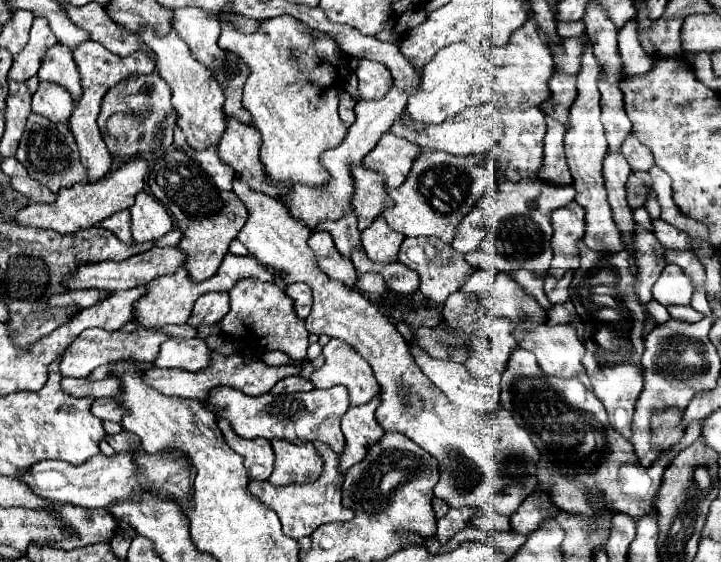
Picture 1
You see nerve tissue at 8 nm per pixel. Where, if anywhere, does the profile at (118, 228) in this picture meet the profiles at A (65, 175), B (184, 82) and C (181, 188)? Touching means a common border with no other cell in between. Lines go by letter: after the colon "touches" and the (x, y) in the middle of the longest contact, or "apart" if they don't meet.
A: apart
B: apart
C: apart

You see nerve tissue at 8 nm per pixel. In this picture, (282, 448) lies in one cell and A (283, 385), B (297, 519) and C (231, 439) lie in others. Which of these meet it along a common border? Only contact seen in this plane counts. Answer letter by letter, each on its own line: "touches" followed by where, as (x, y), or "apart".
A: apart
B: touches (309, 481)
C: touches (274, 459)

